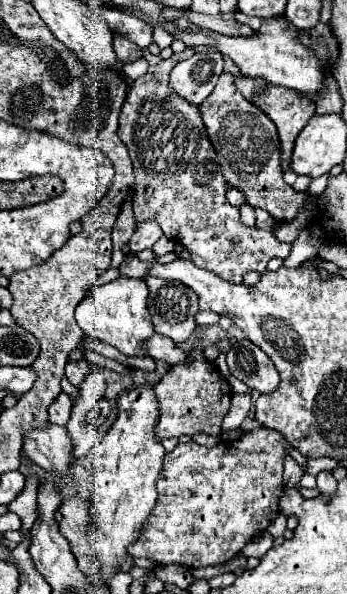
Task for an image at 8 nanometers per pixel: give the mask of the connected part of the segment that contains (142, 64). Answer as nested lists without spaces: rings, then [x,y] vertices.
[[[138,59],[138,61],[134,61],[134,63],[128,63],[128,65],[124,65],[124,75],[128,77],[128,79],[138,79],[138,77],[142,77],[144,73],[146,73],[146,69],[148,69],[148,63],[146,63],[146,59]]]

